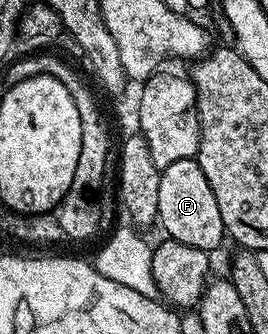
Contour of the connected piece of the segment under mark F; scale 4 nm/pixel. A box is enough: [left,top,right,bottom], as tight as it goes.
[158,159,226,254]

